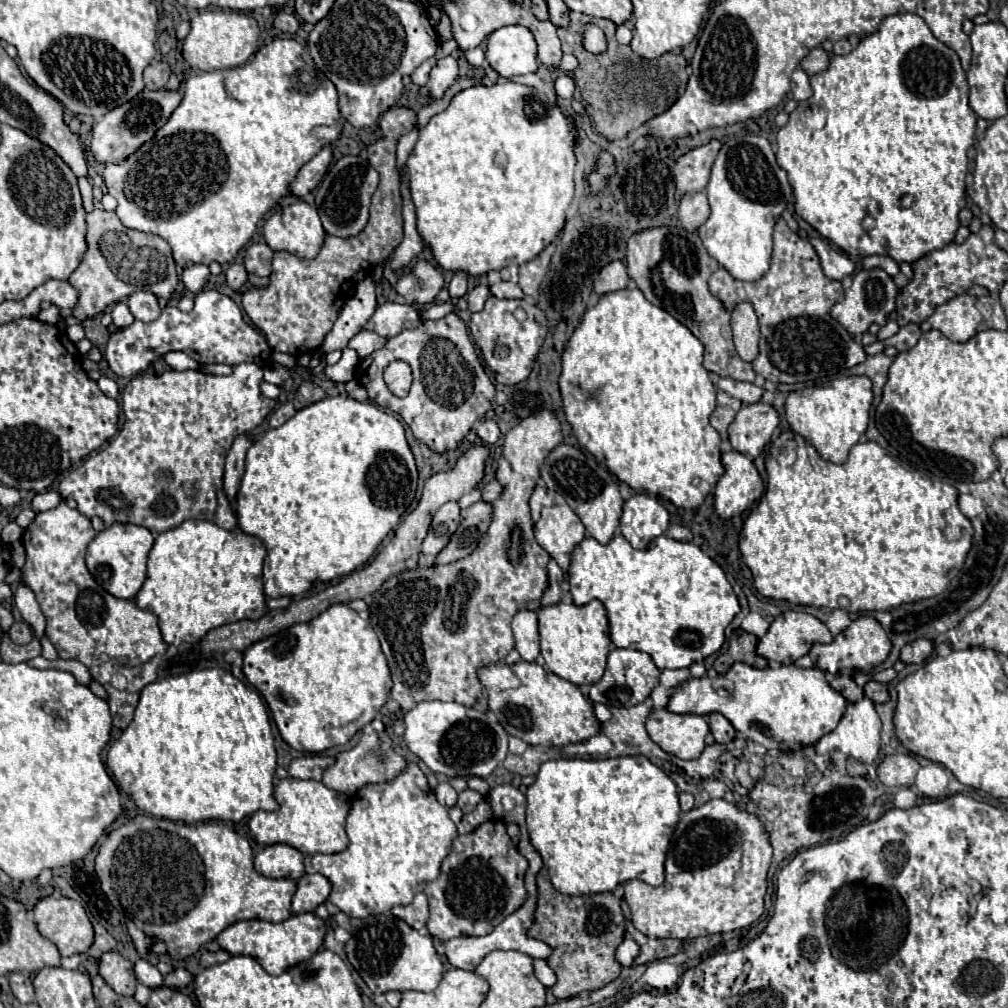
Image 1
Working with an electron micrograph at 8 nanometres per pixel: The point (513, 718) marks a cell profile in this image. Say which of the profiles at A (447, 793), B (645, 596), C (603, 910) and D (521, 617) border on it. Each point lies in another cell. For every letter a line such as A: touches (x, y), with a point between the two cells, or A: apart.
A: apart
B: apart
C: apart
D: touches (528, 661)

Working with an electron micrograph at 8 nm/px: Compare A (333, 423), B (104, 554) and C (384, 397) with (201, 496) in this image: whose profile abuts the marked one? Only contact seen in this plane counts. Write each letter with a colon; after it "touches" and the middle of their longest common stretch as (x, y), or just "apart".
A: touches (235, 514)
B: touches (132, 523)
C: apart

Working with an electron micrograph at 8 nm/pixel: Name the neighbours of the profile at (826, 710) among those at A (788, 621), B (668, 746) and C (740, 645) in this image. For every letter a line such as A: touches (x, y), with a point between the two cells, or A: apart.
A: touches (785, 664)
B: touches (684, 713)
C: touches (751, 665)

